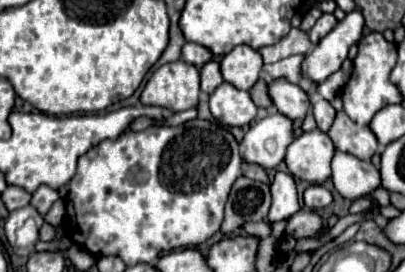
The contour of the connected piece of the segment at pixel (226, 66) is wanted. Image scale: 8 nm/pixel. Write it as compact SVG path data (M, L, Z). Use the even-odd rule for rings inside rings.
M248 45L234 47L220 61L222 79L242 91L248 91L258 81L260 69L262 69L262 57Z

